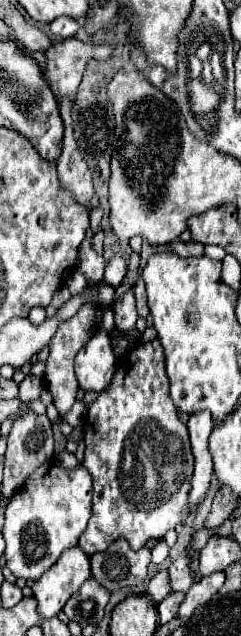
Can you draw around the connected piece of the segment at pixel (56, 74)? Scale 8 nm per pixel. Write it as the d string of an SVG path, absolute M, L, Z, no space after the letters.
M69 38L63 42L53 42L45 50L45 64L39 64L43 80L47 82L49 90L61 102L63 98L75 98L77 88L81 84L81 76L85 70L87 60L91 58L109 58L113 46L93 46L85 44L77 38Z

